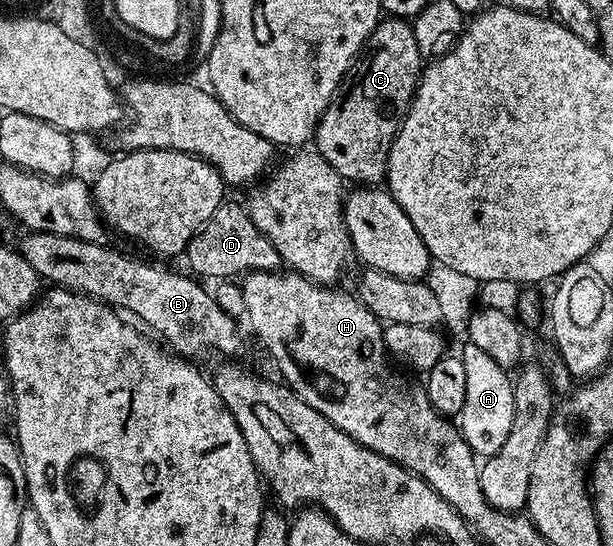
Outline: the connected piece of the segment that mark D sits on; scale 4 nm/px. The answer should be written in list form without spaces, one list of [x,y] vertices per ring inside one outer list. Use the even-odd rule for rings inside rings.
[[[230,199],[223,200],[212,219],[186,245],[184,260],[190,264],[189,272],[202,277],[235,277],[241,278],[247,273],[272,273],[282,265],[282,256],[272,247],[272,243],[252,223],[246,214],[245,204],[238,205]],[[202,276],[202,277],[201,277]]]

